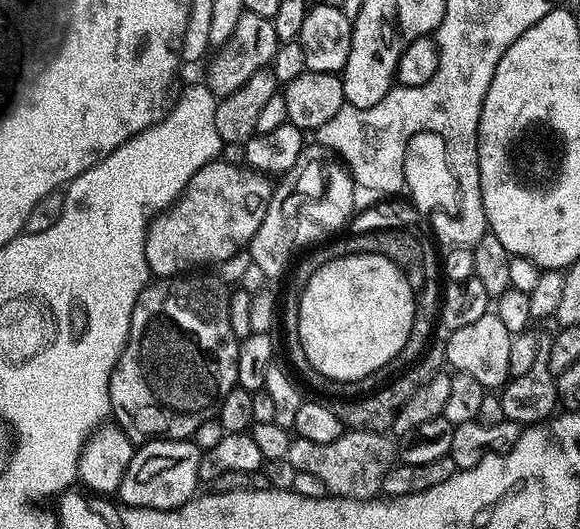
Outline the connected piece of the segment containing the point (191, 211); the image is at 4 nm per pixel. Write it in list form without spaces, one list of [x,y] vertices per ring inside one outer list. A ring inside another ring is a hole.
[[[223,158],[202,166],[172,208],[161,212],[149,225],[149,273],[163,278],[187,273],[188,264],[219,266],[240,249],[247,249],[258,226],[262,226],[262,218],[266,218],[273,191],[273,181],[267,175],[227,165]]]

